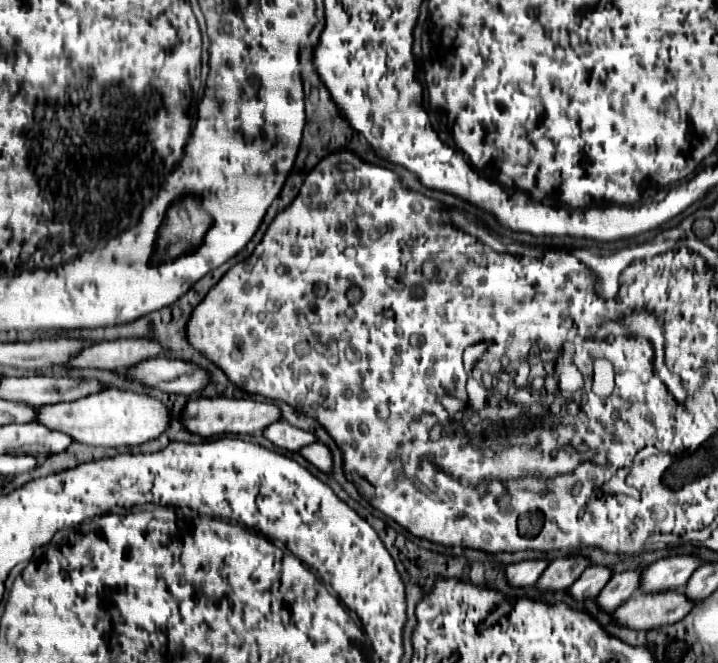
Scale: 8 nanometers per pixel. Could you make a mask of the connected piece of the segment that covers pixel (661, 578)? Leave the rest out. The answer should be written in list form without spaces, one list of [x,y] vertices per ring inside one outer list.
[[[675,554],[649,564],[641,578],[641,592],[663,592],[685,588],[691,574],[701,566],[697,554]]]

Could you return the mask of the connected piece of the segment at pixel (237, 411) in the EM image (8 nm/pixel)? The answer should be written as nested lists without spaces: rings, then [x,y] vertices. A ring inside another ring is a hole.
[[[195,398],[185,406],[183,424],[189,432],[199,436],[223,436],[223,434],[255,434],[263,432],[269,424],[281,420],[281,410],[269,402],[255,402],[251,398]]]

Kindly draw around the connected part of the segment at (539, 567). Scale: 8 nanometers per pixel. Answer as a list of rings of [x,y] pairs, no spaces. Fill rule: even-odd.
[[[541,558],[541,560],[521,560],[515,564],[509,564],[505,568],[507,580],[511,586],[533,586],[541,572],[545,572],[545,568],[549,566],[549,560]]]

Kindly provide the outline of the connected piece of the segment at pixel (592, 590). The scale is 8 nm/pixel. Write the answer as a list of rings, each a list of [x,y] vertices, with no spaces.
[[[593,564],[589,566],[581,578],[569,588],[569,594],[575,598],[575,600],[585,600],[585,598],[595,598],[601,588],[605,588],[605,584],[611,580],[613,576],[613,570],[609,566],[599,566],[599,564]]]

